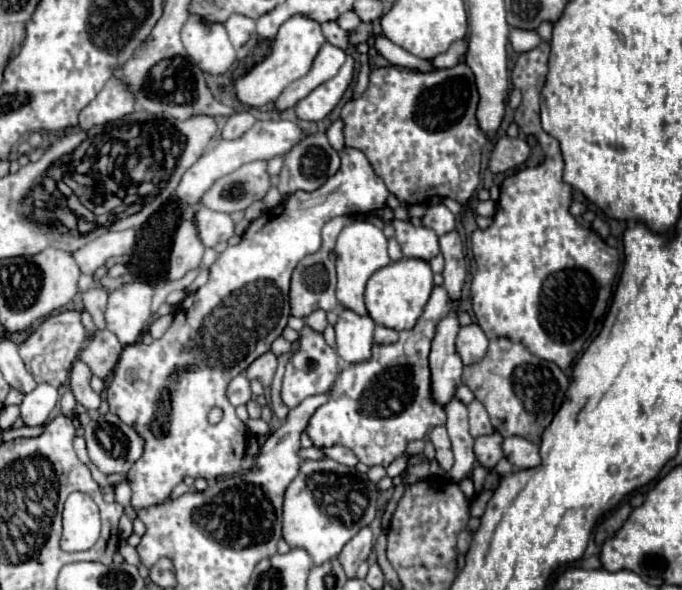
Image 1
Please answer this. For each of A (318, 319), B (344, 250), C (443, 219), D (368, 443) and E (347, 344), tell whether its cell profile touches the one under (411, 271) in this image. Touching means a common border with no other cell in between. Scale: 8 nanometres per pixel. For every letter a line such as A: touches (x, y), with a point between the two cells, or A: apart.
A: apart
B: touches (366, 283)
C: apart
D: touches (421, 314)
E: touches (371, 318)

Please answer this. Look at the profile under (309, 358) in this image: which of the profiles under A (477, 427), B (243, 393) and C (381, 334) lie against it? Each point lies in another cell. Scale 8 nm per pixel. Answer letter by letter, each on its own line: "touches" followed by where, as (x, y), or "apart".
A: apart
B: apart
C: apart

